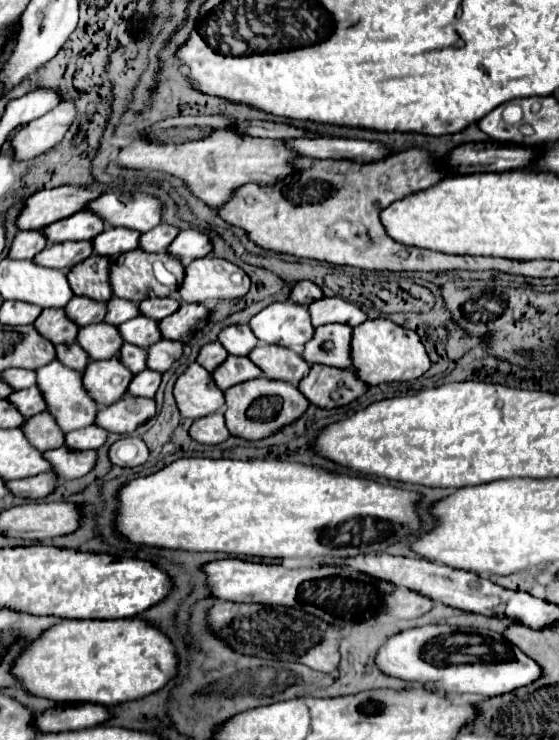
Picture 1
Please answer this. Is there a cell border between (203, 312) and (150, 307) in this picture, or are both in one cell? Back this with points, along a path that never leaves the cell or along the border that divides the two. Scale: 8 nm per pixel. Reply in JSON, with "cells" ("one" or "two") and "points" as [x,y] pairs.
{"cells":"two","points":[[159,323],[160,320],[164,320],[164,318],[167,318],[168,316],[174,314],[174,312],[176,312],[176,310],[180,308],[181,302]]}

